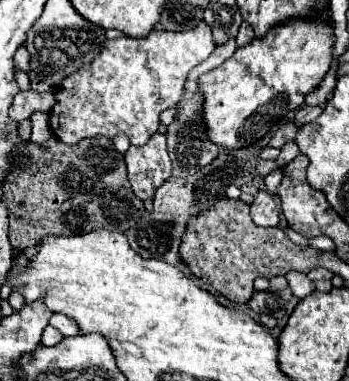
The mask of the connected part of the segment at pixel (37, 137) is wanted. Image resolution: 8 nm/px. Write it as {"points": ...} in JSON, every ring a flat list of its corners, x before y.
{"points":[[34,113,30,117,30,121,32,121,32,137,30,137,32,143,42,143,42,141,46,141,46,139,52,137,46,113]]}

